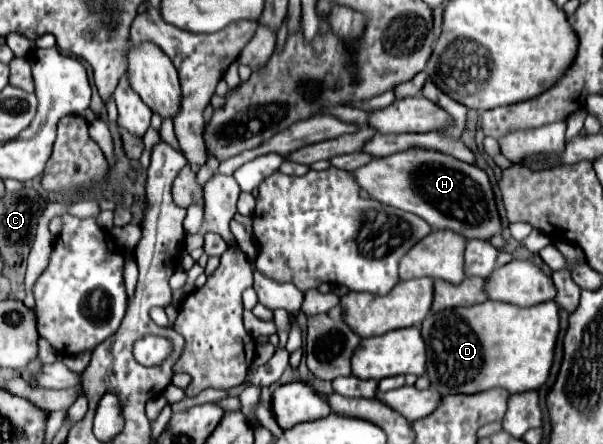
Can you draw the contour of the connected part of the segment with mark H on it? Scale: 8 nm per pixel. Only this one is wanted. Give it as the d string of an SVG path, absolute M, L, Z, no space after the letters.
M408 149L402 153L394 153L390 157L368 157L368 153L360 151L360 153L346 153L346 155L338 155L334 159L330 159L330 163L338 169L346 169L346 171L354 171L352 175L358 179L360 187L366 189L370 193L372 199L390 205L390 207L398 207L402 211L414 213L418 217L422 217L432 229L450 229L454 233L460 233L466 239L490 239L494 235L498 235L502 231L502 219L498 215L496 209L496 199L494 199L494 191L490 185L490 179L486 175L484 169L458 161L446 153L440 151L430 151L430 149Z

